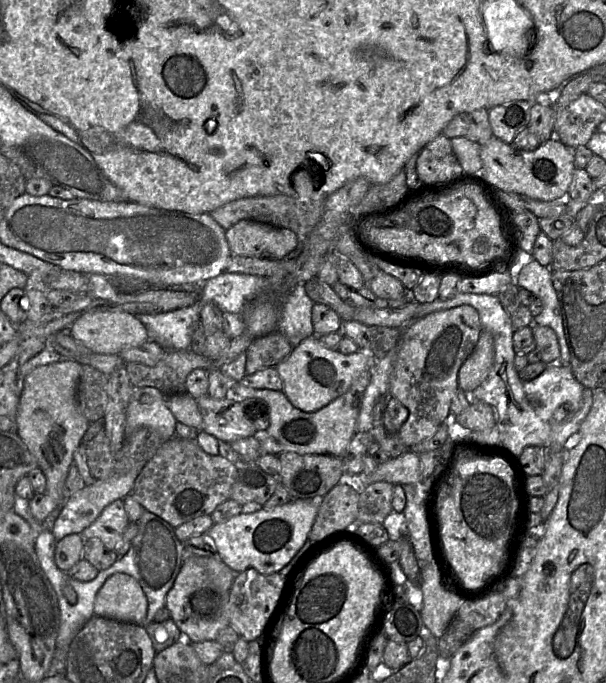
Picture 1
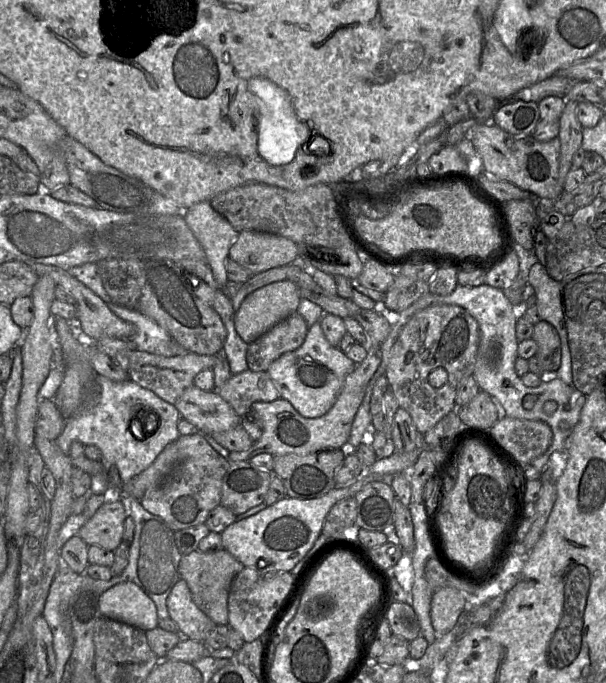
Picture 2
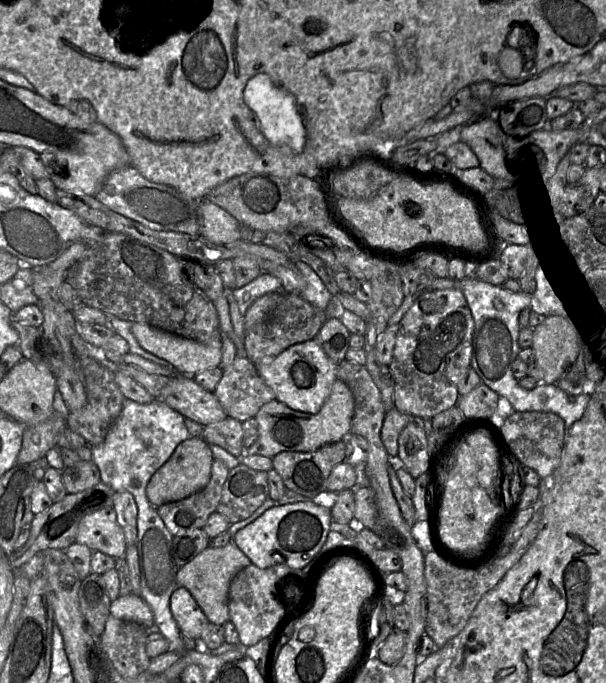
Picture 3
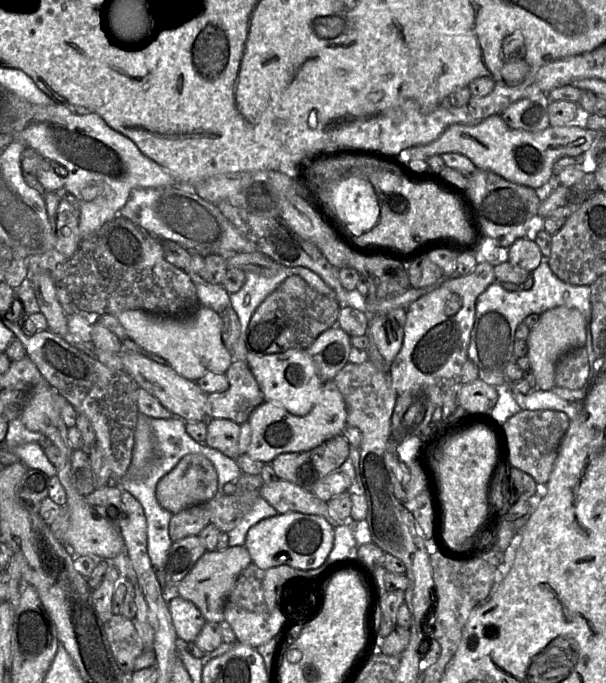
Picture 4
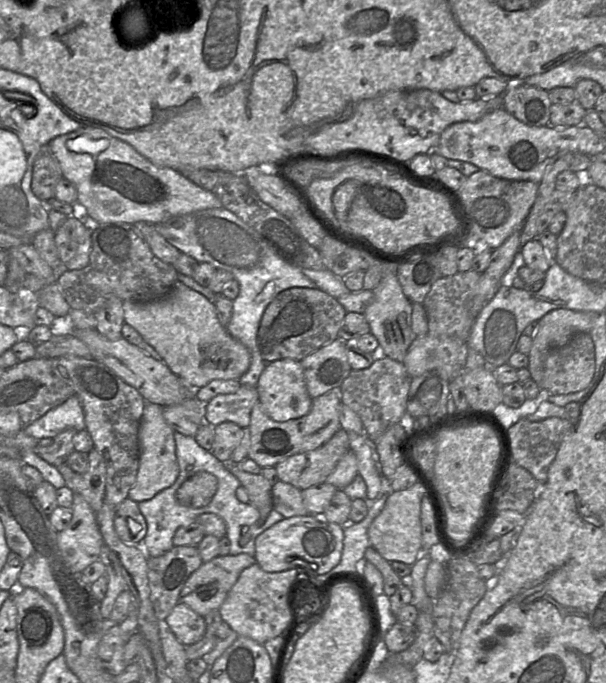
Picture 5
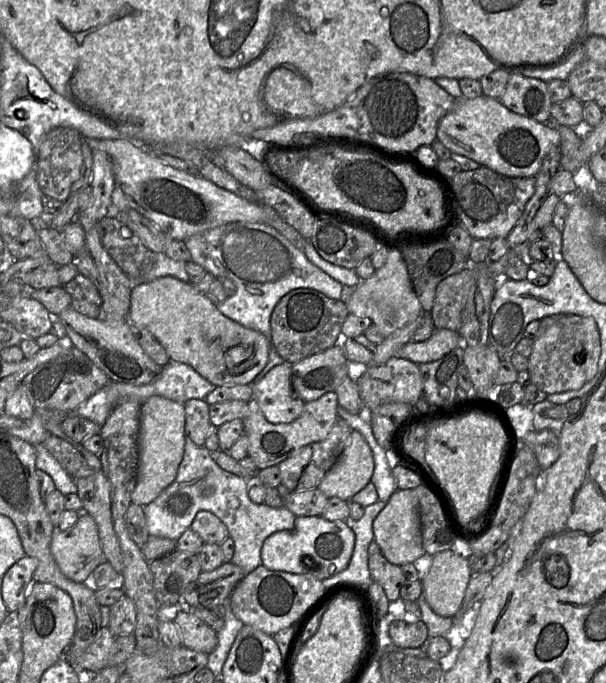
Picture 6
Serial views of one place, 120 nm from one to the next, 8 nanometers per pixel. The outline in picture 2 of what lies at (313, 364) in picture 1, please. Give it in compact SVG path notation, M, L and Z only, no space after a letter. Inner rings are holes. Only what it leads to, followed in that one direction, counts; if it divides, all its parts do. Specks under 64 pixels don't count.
M319 320L308 329L303 344L272 362L267 373L273 380L280 397L287 400L299 414L306 418L318 418L333 406L345 378L356 366L357 364L347 358L341 350L329 344Z

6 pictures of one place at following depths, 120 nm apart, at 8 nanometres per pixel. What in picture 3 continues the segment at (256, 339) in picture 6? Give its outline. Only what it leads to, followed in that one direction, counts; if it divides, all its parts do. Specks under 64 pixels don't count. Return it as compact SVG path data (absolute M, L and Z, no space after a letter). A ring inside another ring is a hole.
M133 322L131 330L144 350L167 360L179 374L194 378L196 374L204 370L220 367L222 358L222 341L220 338L209 340L207 343L199 343L139 322Z

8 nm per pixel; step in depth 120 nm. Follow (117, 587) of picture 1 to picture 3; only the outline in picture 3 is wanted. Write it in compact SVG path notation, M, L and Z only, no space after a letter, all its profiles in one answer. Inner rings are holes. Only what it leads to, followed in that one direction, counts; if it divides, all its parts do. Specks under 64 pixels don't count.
M136 593L119 596L110 604L110 616L126 622L136 623L151 631L154 615L150 606Z

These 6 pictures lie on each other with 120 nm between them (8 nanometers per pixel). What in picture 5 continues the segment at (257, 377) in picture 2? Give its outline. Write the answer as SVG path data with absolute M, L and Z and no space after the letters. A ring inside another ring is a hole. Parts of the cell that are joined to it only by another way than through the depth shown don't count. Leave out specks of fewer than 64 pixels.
M241 384L235 393L218 395L205 404L205 423L215 427L223 422L233 422L246 429L252 408L258 402L256 387Z

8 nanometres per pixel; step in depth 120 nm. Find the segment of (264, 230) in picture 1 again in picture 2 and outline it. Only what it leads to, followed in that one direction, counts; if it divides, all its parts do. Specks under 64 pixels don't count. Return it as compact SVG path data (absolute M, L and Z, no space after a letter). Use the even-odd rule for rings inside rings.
M244 230L239 232L228 253L228 258L235 261L243 268L249 270L252 275L272 268L289 265L298 256L298 245L291 239L267 232L252 230Z

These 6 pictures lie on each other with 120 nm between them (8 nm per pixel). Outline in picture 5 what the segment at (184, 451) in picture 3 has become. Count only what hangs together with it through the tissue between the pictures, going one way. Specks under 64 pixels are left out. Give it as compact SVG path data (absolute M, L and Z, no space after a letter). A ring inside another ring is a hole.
M200 471L182 483L176 492L176 498L180 505L201 508L211 502L217 488L217 478L211 473Z

